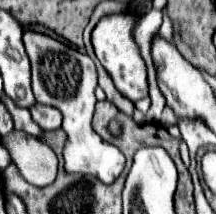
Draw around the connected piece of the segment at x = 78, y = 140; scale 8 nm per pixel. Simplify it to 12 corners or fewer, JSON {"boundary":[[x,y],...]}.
{"boundary":[[25,32],[35,100],[63,114],[65,170],[111,184],[125,156],[91,128],[87,54]]}

